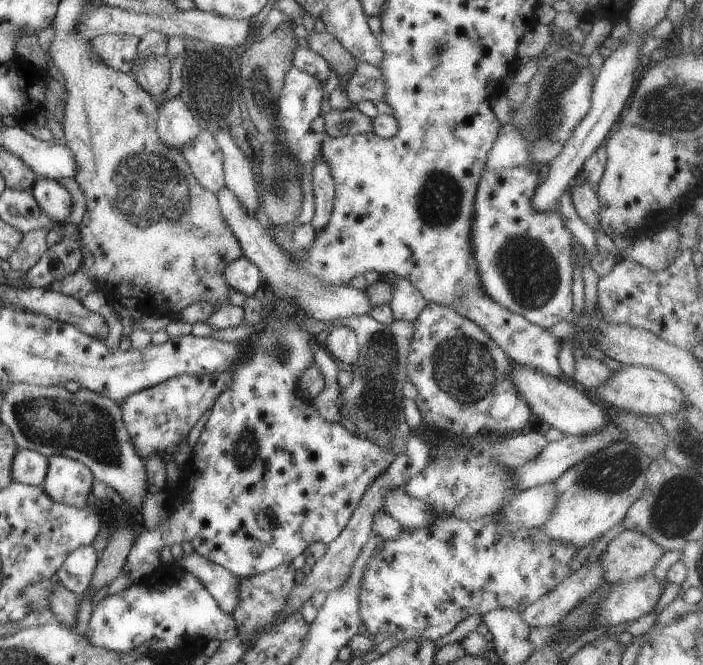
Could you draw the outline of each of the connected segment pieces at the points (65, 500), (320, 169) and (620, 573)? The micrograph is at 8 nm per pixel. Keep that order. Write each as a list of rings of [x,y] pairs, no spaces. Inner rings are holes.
[[[58,454],[49,456],[47,475],[42,485],[46,494],[57,503],[83,509],[89,503],[88,494],[92,493],[94,489],[92,484],[94,479],[88,466],[70,457]]]
[[[321,150],[313,160],[312,178],[315,213],[310,225],[314,229],[314,240],[316,240],[330,220],[335,195],[335,184],[328,165],[324,162],[323,156],[321,155]]]
[[[625,529],[608,543],[599,556],[603,579],[617,584],[652,574],[665,552],[651,537]]]

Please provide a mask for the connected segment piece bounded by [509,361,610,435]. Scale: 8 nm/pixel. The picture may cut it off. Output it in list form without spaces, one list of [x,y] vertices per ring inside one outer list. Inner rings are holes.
[[[512,361],[509,379],[517,391],[524,397],[532,414],[544,422],[545,427],[554,427],[566,435],[585,435],[596,432],[610,422],[604,415],[603,406],[590,400],[584,391],[570,380],[548,376],[541,370]]]

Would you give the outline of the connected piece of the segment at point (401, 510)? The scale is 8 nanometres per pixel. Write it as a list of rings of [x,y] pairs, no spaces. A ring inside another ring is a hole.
[[[404,486],[385,494],[382,509],[404,528],[431,525],[435,517],[435,511],[420,499],[408,495]]]

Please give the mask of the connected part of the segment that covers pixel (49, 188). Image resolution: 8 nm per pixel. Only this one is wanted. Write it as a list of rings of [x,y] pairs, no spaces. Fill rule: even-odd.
[[[37,178],[31,188],[40,210],[56,223],[66,223],[73,200],[68,189],[54,179]]]

